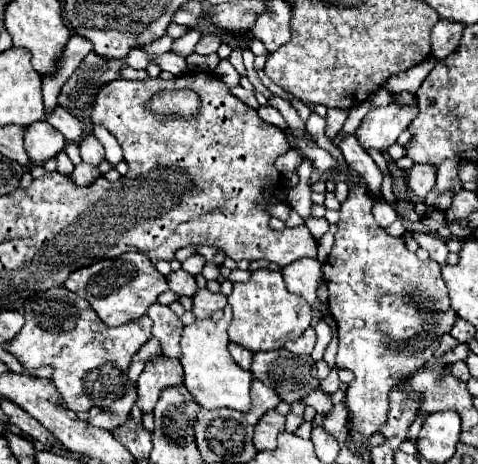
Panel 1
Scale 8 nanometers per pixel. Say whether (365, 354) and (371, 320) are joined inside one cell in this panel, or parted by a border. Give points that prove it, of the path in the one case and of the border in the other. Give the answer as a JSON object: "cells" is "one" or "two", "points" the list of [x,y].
{"cells":"one","points":[[367,346]]}

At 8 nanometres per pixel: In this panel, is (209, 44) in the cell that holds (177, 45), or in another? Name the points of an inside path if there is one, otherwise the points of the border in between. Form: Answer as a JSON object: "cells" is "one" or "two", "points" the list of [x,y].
{"cells":"two","points":[[194,53],[196,44],[200,41],[201,37]]}

